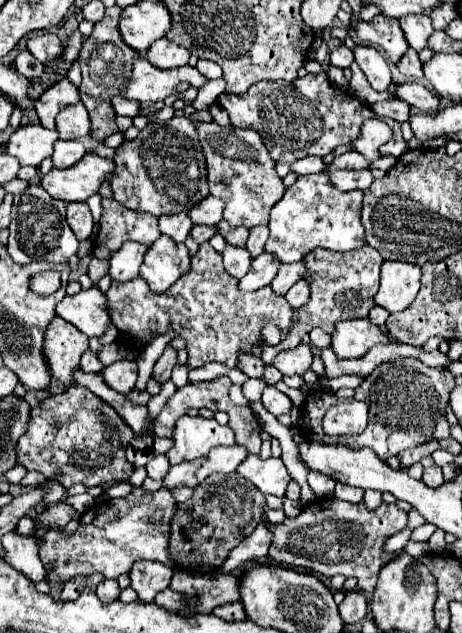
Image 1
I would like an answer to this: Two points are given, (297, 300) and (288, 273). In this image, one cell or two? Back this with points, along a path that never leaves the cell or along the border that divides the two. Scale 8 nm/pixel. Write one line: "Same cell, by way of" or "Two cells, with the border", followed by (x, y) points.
Two cells, with the border (285, 295), (291, 289), (291, 286), (295, 285), (295, 282), (304, 279)

